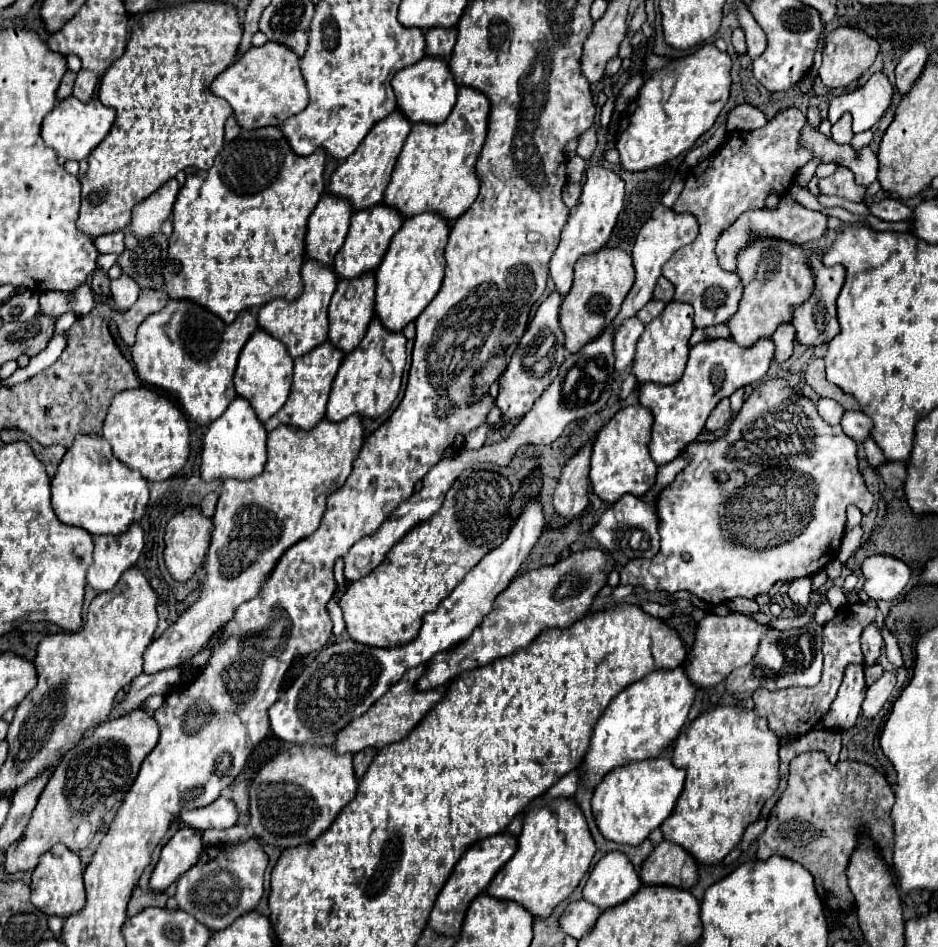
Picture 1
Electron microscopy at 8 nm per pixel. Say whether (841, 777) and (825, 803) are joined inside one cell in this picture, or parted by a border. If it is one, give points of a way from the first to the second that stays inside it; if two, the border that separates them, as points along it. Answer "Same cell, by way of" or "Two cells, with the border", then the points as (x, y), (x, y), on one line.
Same cell, by way of (832, 789)

